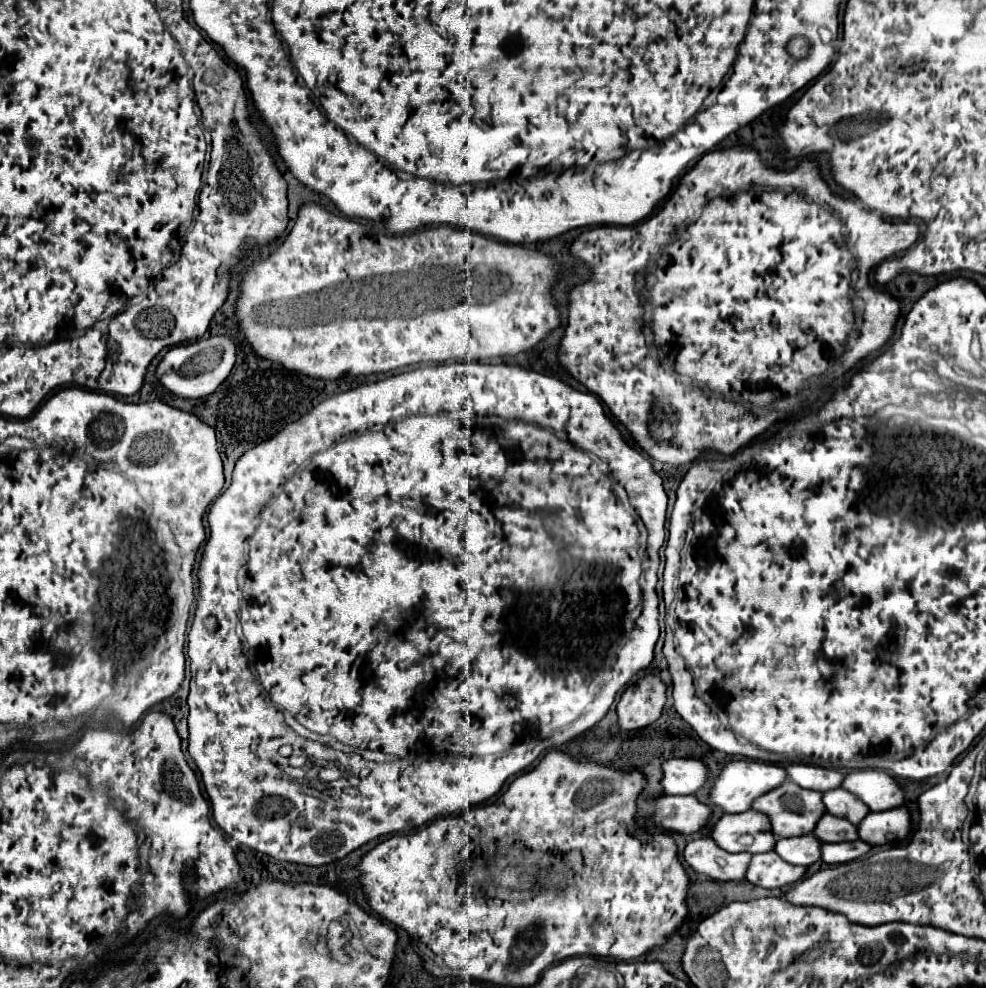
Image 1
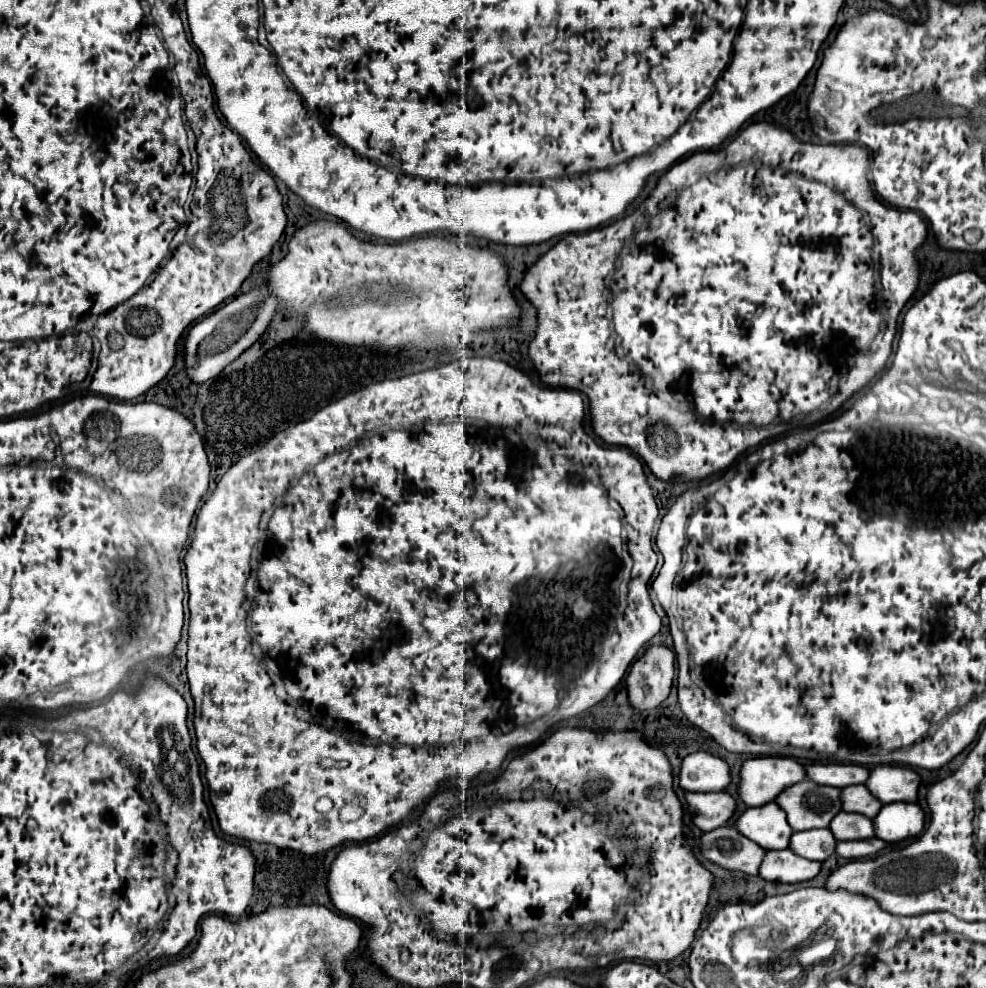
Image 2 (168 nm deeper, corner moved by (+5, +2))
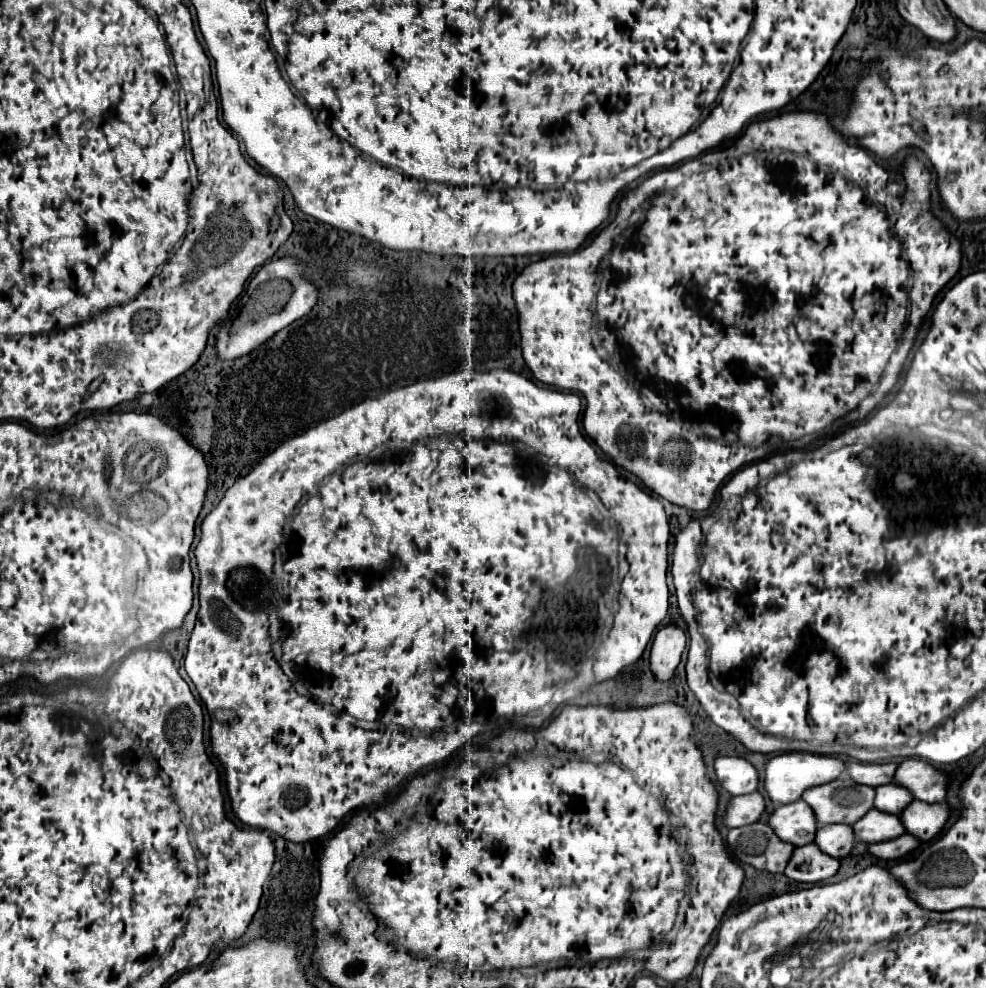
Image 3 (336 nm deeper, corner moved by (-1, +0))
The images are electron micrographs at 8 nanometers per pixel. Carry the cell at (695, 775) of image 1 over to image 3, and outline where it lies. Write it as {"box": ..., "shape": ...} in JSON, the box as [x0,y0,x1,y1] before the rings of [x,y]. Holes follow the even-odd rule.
{"box":[714,757,758,795],"shape":[[[718,757],[714,761],[714,773],[730,795],[746,795],[758,787],[756,769],[742,757]]]}

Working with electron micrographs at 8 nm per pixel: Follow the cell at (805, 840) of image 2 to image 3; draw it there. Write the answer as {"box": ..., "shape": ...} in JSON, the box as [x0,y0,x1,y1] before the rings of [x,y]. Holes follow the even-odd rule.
{"box":[814,825,854,859],"shape":[[[824,825],[816,831],[814,843],[824,851],[826,855],[832,855],[834,859],[846,857],[854,847],[854,835],[850,825]]]}

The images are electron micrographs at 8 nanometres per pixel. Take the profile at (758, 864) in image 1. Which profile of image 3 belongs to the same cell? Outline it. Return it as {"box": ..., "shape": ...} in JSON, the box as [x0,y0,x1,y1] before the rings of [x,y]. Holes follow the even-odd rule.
{"box":[784,843,840,883],"shape":[[[814,843],[796,847],[784,875],[800,883],[816,883],[832,877],[840,867],[840,861],[822,853]]]}

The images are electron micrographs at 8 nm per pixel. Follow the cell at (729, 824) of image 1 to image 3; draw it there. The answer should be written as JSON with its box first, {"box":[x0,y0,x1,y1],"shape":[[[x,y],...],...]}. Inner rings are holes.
{"box":[768,801,816,847],"shape":[[[804,801],[776,807],[768,817],[768,825],[784,843],[792,843],[794,847],[812,843],[816,835],[814,813]]]}

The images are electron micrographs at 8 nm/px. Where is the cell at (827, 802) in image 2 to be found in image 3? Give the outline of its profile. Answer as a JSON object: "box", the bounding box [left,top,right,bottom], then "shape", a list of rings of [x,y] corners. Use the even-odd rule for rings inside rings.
{"box":[802,779,874,825],"shape":[[[836,779],[826,785],[806,789],[802,795],[816,817],[816,823],[852,825],[874,807],[874,789],[854,783],[852,779]]]}

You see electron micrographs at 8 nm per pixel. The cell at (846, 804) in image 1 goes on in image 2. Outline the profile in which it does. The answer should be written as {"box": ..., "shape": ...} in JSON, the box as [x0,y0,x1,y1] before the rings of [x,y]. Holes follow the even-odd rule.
{"box":[842,785,882,819],"shape":[[[850,785],[842,791],[842,809],[848,813],[862,813],[874,819],[880,807],[882,803],[868,791],[866,785]]]}

